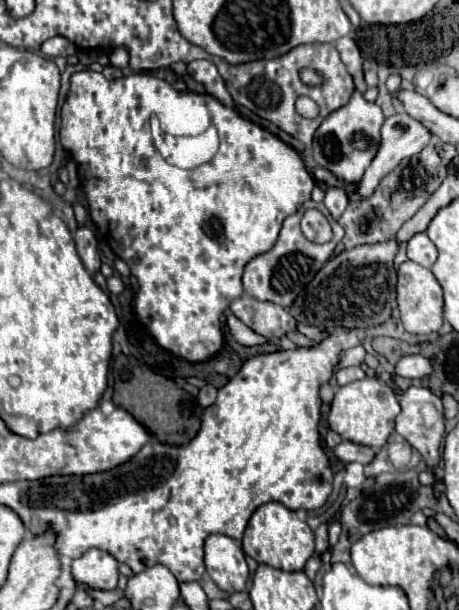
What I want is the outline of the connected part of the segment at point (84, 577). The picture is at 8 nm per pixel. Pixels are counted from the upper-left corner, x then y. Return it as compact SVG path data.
M90 549L74 559L72 577L92 589L112 591L118 583L118 561L100 549Z

